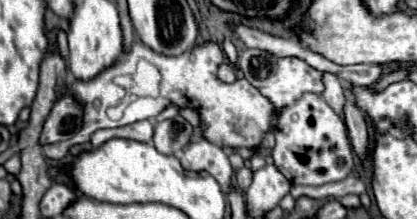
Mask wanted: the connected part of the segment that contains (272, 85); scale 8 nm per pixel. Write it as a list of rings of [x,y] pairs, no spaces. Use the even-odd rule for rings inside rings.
[[[242,49],[238,55],[238,65],[246,77],[246,81],[250,85],[254,85],[274,107],[274,117],[272,117],[272,125],[276,125],[276,115],[278,111],[282,111],[284,107],[288,107],[290,103],[294,103],[294,99],[298,99],[298,95],[312,91],[312,93],[322,93],[324,85],[322,85],[322,73],[312,69],[310,65],[302,63],[300,59],[278,59],[266,51],[258,51],[258,49]]]

